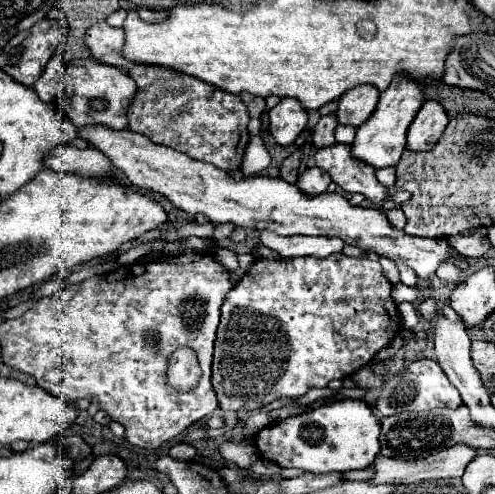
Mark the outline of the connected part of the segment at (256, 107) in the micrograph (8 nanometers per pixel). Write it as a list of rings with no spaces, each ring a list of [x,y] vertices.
[[[241,93],[239,97],[241,97],[241,101],[247,105],[251,117],[261,117],[261,113],[265,111],[265,99],[253,97],[253,95],[249,95],[249,93]]]

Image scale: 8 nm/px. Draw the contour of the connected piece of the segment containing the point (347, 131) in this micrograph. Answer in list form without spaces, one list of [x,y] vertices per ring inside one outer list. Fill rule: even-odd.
[[[339,125],[335,131],[335,141],[337,143],[353,143],[355,139],[355,127],[351,125]]]

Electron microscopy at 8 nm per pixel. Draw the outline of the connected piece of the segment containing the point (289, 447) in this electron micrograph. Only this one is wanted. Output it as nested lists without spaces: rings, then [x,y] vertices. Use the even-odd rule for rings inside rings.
[[[343,399],[321,409],[299,413],[263,427],[255,435],[259,455],[279,467],[295,467],[309,473],[331,473],[365,469],[379,453],[381,425],[365,401]]]

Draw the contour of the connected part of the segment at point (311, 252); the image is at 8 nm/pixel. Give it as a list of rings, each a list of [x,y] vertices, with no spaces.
[[[260,231],[258,238],[262,244],[276,251],[282,258],[291,257],[329,257],[333,253],[341,253],[345,243],[341,239],[333,237],[321,237],[321,235],[293,235],[283,237],[272,231]]]

